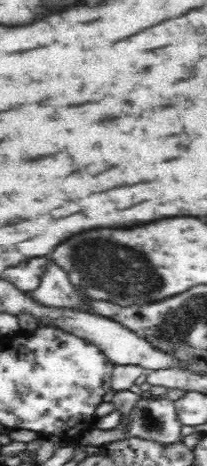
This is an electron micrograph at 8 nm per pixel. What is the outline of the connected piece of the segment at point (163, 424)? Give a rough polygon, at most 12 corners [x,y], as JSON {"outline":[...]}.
{"outline":[[141,397],[127,425],[131,437],[164,445],[181,441],[182,423],[173,401]]}

